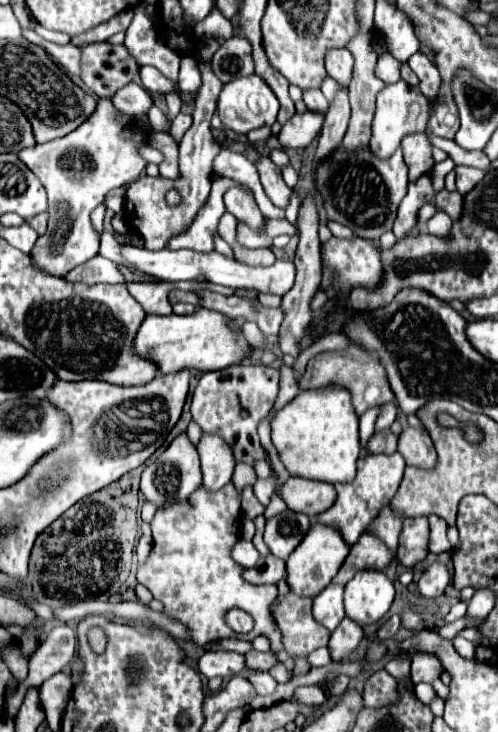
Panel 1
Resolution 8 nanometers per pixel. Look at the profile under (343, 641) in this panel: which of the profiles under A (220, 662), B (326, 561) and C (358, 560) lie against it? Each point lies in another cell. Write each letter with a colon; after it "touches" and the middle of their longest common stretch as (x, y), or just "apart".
A: apart
B: apart
C: apart

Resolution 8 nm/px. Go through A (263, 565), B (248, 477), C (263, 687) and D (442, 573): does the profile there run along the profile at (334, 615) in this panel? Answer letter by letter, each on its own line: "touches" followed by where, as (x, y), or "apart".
A: apart
B: apart
C: apart
D: apart

